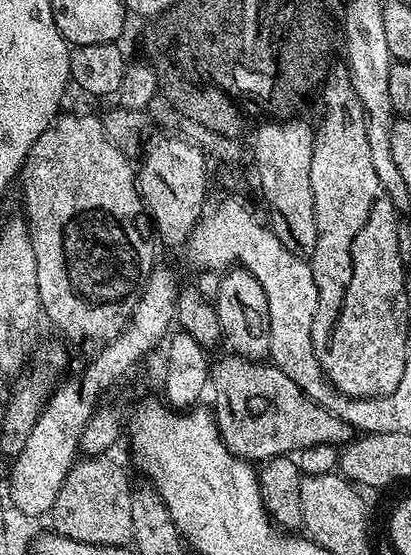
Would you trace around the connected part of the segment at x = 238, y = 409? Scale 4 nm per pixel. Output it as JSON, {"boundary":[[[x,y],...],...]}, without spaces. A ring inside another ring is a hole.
{"boundary":[[[226,356],[210,366],[209,385],[212,390],[215,388],[215,426],[225,447],[235,457],[262,463],[318,445],[344,447],[353,440],[349,423],[313,403],[313,399],[306,397],[301,387],[276,365]]]}

